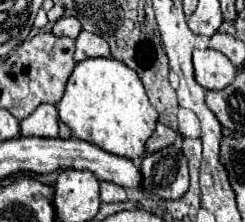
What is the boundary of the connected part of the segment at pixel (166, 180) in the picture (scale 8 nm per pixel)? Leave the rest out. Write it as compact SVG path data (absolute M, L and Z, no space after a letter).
M179 142L147 154L141 162L141 174L143 190L161 198L181 198L189 188L189 164Z

